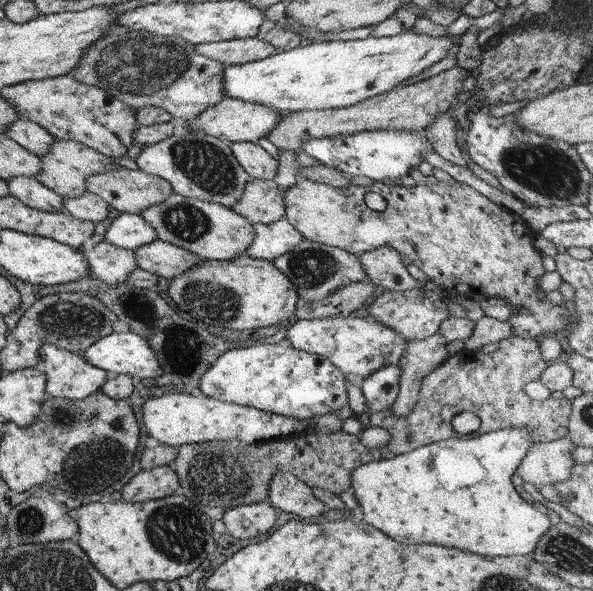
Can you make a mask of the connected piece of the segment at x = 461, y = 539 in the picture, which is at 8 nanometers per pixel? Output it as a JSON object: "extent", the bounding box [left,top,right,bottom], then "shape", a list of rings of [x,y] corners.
{"extent":[350,426,549,557],"shape":[[[517,426],[513,428],[501,429],[498,431],[491,431],[490,433],[485,433],[474,437],[455,437],[447,440],[442,440],[439,442],[434,442],[430,445],[425,445],[424,447],[419,447],[418,449],[412,450],[408,453],[403,453],[400,455],[385,455],[378,461],[373,461],[367,463],[366,465],[361,465],[357,467],[352,472],[352,479],[350,482],[351,493],[355,496],[358,505],[361,506],[363,510],[363,521],[371,526],[375,526],[391,536],[395,542],[401,542],[401,544],[441,544],[441,546],[459,548],[462,551],[469,551],[481,556],[488,557],[502,557],[502,556],[513,556],[527,554],[529,550],[535,548],[539,536],[543,536],[549,528],[549,518],[545,514],[537,511],[530,503],[526,502],[517,491],[513,483],[511,483],[511,476],[515,474],[518,469],[519,464],[529,447],[533,444],[530,440],[530,431],[523,426]]]}

